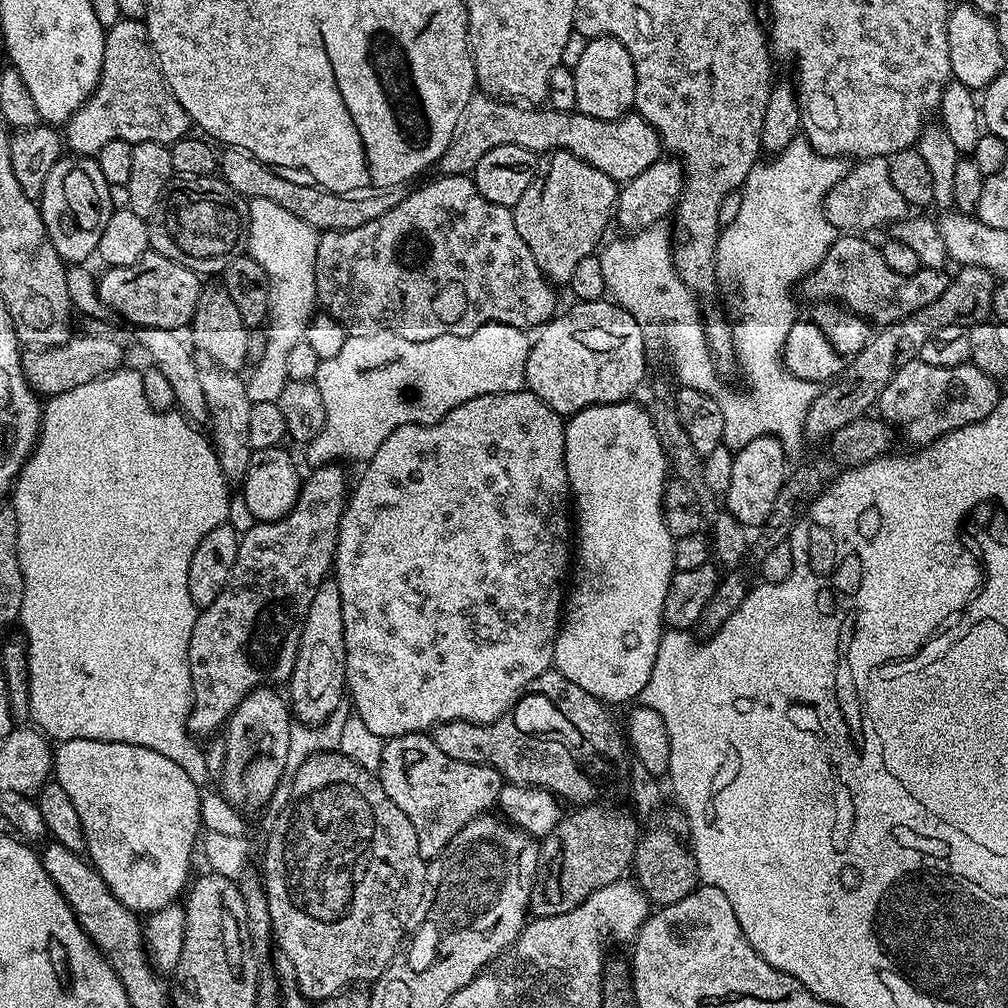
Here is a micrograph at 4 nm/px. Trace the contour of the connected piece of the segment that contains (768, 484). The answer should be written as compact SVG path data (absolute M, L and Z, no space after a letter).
M759 436L754 442L735 449L730 490L722 493L722 504L745 529L758 530L776 508L778 494L786 479L784 455L786 449L775 436Z

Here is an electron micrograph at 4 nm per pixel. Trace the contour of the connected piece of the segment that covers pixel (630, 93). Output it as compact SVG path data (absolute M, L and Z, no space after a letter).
M594 36L571 65L576 93L575 111L599 120L616 120L629 115L636 102L636 75L630 50L613 36Z

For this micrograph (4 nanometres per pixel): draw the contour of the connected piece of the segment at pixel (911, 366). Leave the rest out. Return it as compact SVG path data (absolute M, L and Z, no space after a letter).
M920 359L906 362L890 378L886 390L882 390L878 401L879 415L892 425L897 433L900 432L912 443L912 446L923 446L932 444L938 437L945 436L951 432L956 432L962 426L970 426L974 422L982 422L990 410L1000 408L1000 388L1001 385L994 378L982 374L978 366L971 362L962 366L930 366Z

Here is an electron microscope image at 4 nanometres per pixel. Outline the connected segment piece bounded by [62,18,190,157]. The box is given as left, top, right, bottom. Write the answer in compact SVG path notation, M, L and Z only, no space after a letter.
M120 19L104 33L104 61L96 88L81 108L69 118L62 136L77 156L95 157L106 142L121 140L132 145L158 142L171 145L189 135L190 121L186 110L174 98L156 64L148 27L143 20Z

